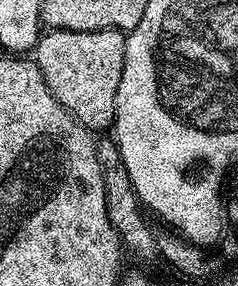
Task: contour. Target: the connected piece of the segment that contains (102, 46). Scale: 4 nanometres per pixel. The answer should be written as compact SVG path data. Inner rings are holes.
M116 28L94 30L93 32L62 32L48 30L36 42L34 59L42 70L42 78L46 86L50 86L50 94L69 114L93 134L104 134L116 123L116 99L118 98L118 82L122 82L122 66L124 65L125 33Z

